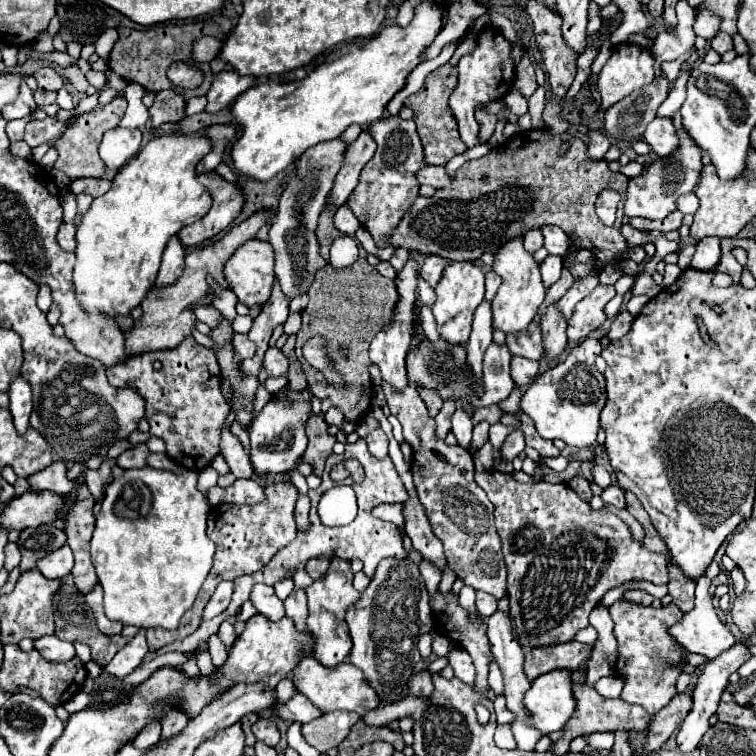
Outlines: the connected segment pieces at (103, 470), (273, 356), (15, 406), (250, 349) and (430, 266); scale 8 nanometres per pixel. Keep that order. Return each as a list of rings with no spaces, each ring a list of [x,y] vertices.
[[[106,458],[98,470],[86,470],[86,474],[84,474],[86,486],[88,486],[88,490],[90,490],[90,494],[94,496],[96,502],[100,502],[104,498],[104,488],[108,484],[112,466],[116,466],[116,460],[114,458]]]
[[[268,348],[266,356],[264,356],[264,370],[268,372],[268,376],[280,376],[280,374],[288,372],[288,360],[282,354],[282,350]]]
[[[16,378],[10,384],[10,414],[14,418],[14,426],[22,436],[30,428],[30,414],[32,414],[32,390],[24,378]]]
[[[234,334],[232,336],[232,346],[234,346],[234,354],[238,356],[238,358],[252,358],[254,356],[254,350],[256,350],[256,346],[248,340],[248,336],[246,334]]]
[[[428,254],[426,256],[426,262],[424,262],[424,268],[422,268],[422,276],[424,280],[434,288],[438,284],[438,280],[442,278],[442,272],[446,270],[450,262],[442,256],[436,256],[436,254]]]

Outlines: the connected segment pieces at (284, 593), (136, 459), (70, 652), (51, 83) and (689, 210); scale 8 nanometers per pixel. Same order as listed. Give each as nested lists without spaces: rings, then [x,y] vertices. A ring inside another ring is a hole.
[[[292,579],[280,580],[274,585],[274,590],[278,598],[284,601],[294,589],[294,583]]]
[[[138,444],[132,450],[126,450],[124,454],[118,456],[118,466],[122,468],[142,468],[146,466],[146,458],[148,458],[150,450],[146,444]]]
[[[42,636],[34,640],[34,648],[50,662],[70,662],[76,656],[74,646],[56,636]]]
[[[38,68],[34,78],[42,90],[60,90],[64,86],[64,78],[54,68]]]
[[[694,192],[678,198],[678,202],[676,202],[676,208],[678,208],[682,214],[696,214],[698,206],[700,206],[700,204],[698,204],[698,198],[696,198]]]

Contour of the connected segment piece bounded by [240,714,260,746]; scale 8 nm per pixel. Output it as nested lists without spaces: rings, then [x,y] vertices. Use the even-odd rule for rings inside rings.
[[[246,714],[242,720],[240,720],[240,724],[242,724],[242,730],[244,730],[244,734],[246,734],[246,744],[248,746],[254,746],[256,742],[252,740],[252,724],[256,722],[256,720],[252,720],[252,718],[260,718],[260,714]]]

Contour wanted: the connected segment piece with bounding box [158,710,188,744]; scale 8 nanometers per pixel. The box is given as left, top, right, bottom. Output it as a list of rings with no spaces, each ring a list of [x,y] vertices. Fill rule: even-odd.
[[[176,710],[176,712],[166,714],[166,720],[162,720],[162,736],[160,736],[158,744],[166,742],[166,740],[170,740],[174,736],[178,736],[186,728],[186,724],[188,724],[188,716],[184,712]]]

